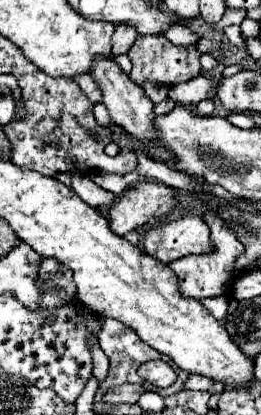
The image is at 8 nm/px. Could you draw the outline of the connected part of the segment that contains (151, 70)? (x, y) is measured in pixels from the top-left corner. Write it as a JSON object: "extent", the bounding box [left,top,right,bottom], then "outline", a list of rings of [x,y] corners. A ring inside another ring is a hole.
{"extent":[129,34,201,86],"outline":[[[147,34],[147,36],[137,36],[135,44],[129,50],[129,58],[133,62],[133,70],[129,78],[135,84],[145,84],[145,82],[157,82],[163,86],[177,86],[183,82],[189,82],[201,74],[201,64],[199,64],[199,50],[195,44],[189,46],[175,46],[171,44],[163,34]]]}

